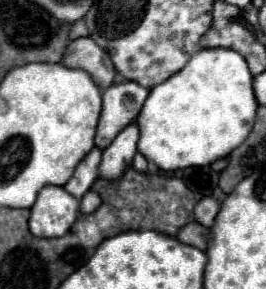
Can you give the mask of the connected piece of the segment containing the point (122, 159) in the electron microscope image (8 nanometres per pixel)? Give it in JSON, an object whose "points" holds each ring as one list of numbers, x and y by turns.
{"points":[[136,120,128,124,114,142,102,152,102,164,100,164,100,176,106,180,114,180,122,176,122,172,132,164,132,158,136,154,136,144,140,138,140,130]]}

